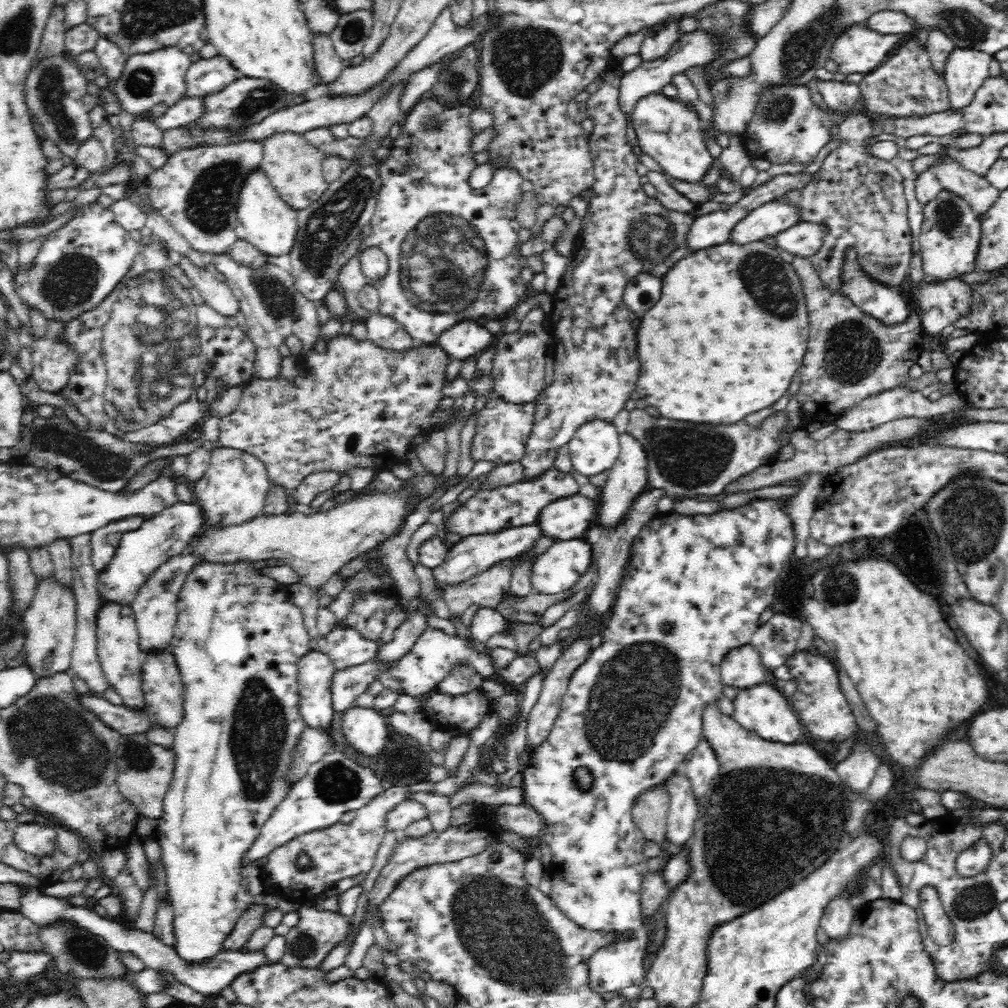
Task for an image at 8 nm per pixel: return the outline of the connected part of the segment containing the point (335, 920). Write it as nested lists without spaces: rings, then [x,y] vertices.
[[[302,905],[298,909],[299,921],[287,935],[284,956],[279,960],[286,966],[320,967],[328,953],[342,941],[346,940],[350,930],[350,919],[340,913],[321,911],[312,905]]]

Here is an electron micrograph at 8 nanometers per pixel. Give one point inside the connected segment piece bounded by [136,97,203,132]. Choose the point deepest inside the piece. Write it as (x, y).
(184, 111)

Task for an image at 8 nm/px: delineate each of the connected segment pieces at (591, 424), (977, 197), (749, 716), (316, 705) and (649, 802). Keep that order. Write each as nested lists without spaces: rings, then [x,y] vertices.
[[[594,418],[582,423],[565,446],[572,469],[582,476],[607,471],[619,457],[619,436],[612,421]]]
[[[950,157],[933,165],[937,179],[944,189],[957,194],[968,202],[973,212],[982,216],[994,206],[1001,190],[980,174],[966,170]]]
[[[765,683],[742,690],[733,700],[733,706],[731,717],[739,722],[742,728],[756,733],[764,740],[794,744],[802,738],[802,732],[806,732],[788,698],[782,695],[775,685]]]
[[[310,650],[298,661],[299,711],[305,724],[328,728],[332,722],[331,683],[337,668],[327,654]]]
[[[661,786],[652,787],[642,793],[631,810],[632,821],[642,832],[646,841],[654,841],[664,849],[667,844],[667,814],[670,797]]]

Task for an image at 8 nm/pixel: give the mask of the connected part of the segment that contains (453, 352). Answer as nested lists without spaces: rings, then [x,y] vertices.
[[[476,320],[464,321],[445,330],[436,339],[436,344],[452,359],[463,361],[479,356],[486,348],[494,346],[497,336],[486,327],[478,325]]]

